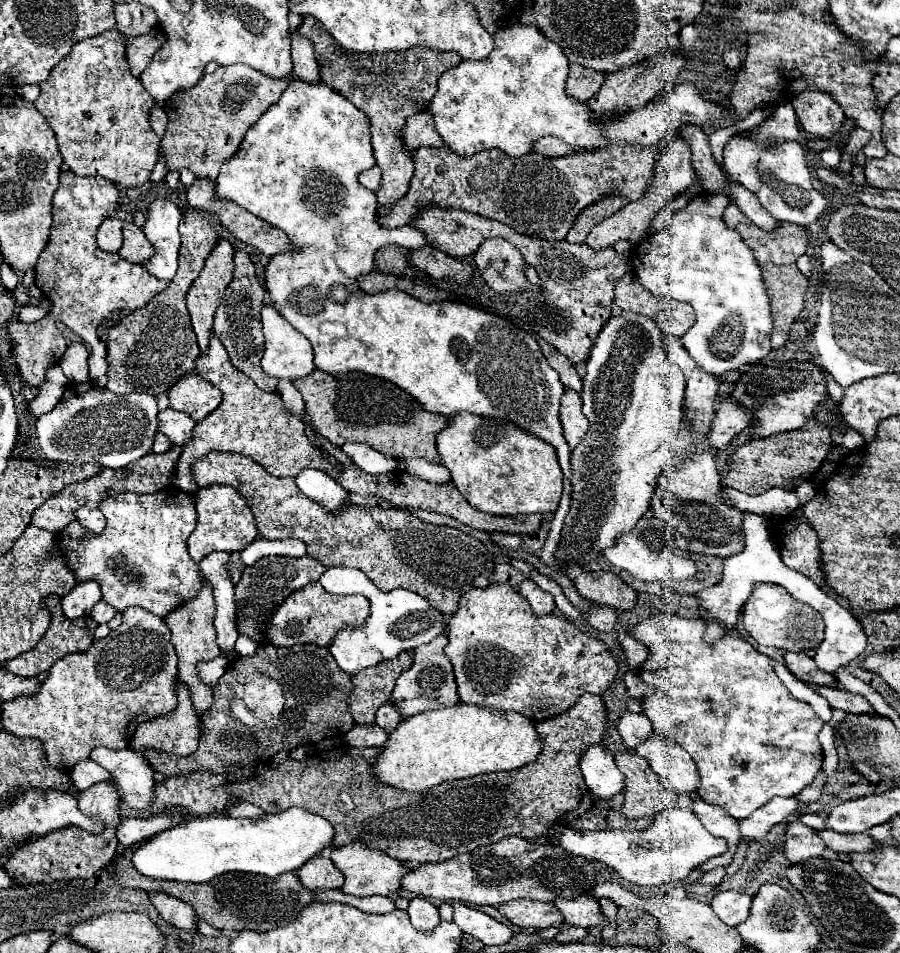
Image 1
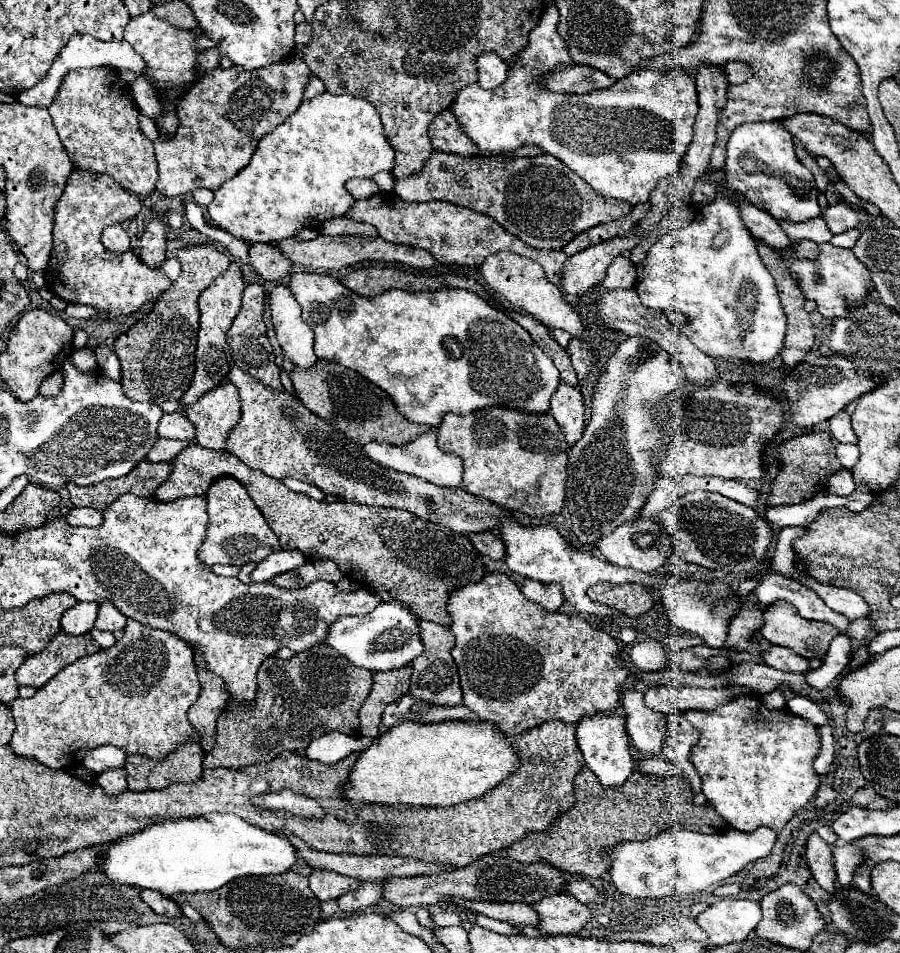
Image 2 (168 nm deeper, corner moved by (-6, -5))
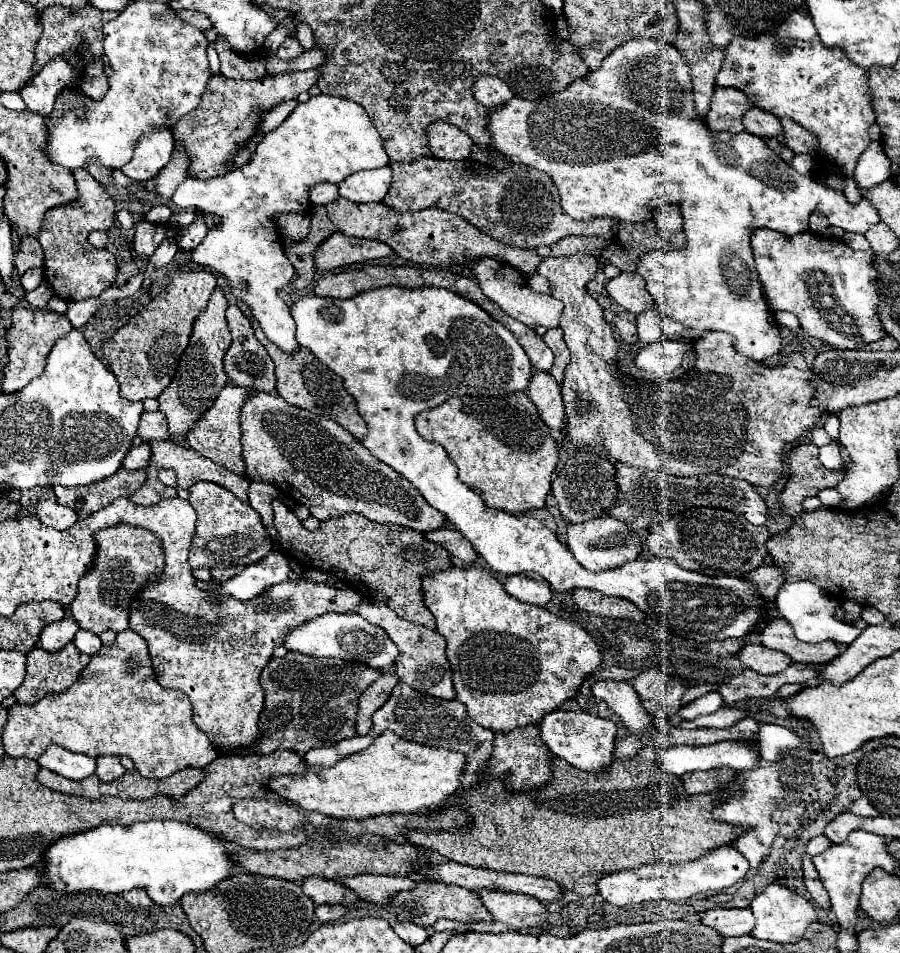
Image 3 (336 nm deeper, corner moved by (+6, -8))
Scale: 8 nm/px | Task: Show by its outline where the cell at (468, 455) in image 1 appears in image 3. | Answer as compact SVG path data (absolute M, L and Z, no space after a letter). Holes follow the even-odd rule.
M511 394L503 400L461 396L415 416L415 428L427 442L443 446L449 458L459 468L459 480L475 490L489 508L499 508L509 514L523 514L527 510L545 508L547 494L551 492L551 478L557 466L557 444L537 414L535 404L525 394Z

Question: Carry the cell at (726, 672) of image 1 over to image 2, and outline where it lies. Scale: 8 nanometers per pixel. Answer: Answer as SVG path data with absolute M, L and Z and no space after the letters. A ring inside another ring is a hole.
M755 695L737 697L717 711L689 711L685 713L685 719L701 731L689 757L703 781L701 791L731 829L753 833L759 827L769 827L779 835L795 811L815 797L819 775L813 769L813 759L819 753L819 733L811 721L797 717L787 709L769 711Z

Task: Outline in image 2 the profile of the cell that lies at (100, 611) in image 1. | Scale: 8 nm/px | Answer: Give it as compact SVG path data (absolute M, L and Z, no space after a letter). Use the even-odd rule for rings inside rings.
M109 601L99 603L99 611L97 611L97 621L95 621L95 629L99 631L119 631L123 629L127 623L127 617L123 613L119 613L119 609L115 609L115 605L111 605Z

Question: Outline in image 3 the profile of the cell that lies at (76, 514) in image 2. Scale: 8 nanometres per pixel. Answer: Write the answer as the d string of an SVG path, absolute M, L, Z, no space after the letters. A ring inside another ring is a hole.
M43 500L39 502L37 506L37 518L51 526L51 528L57 528L57 530L69 530L75 522L77 522L77 512L67 508L67 506L61 506L57 502L49 502L49 500Z

